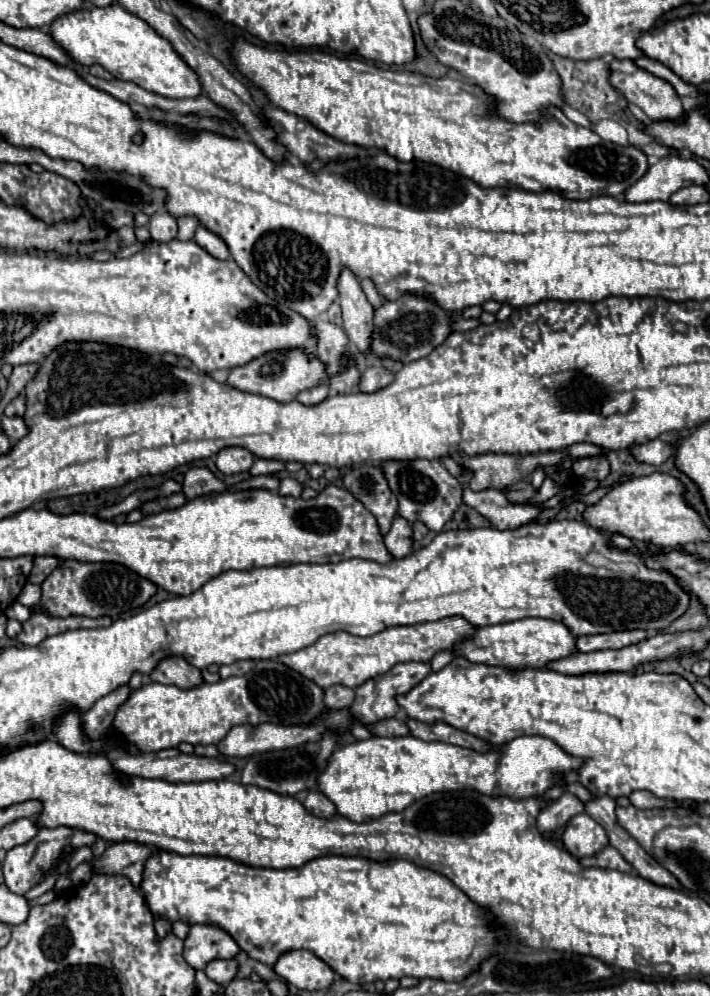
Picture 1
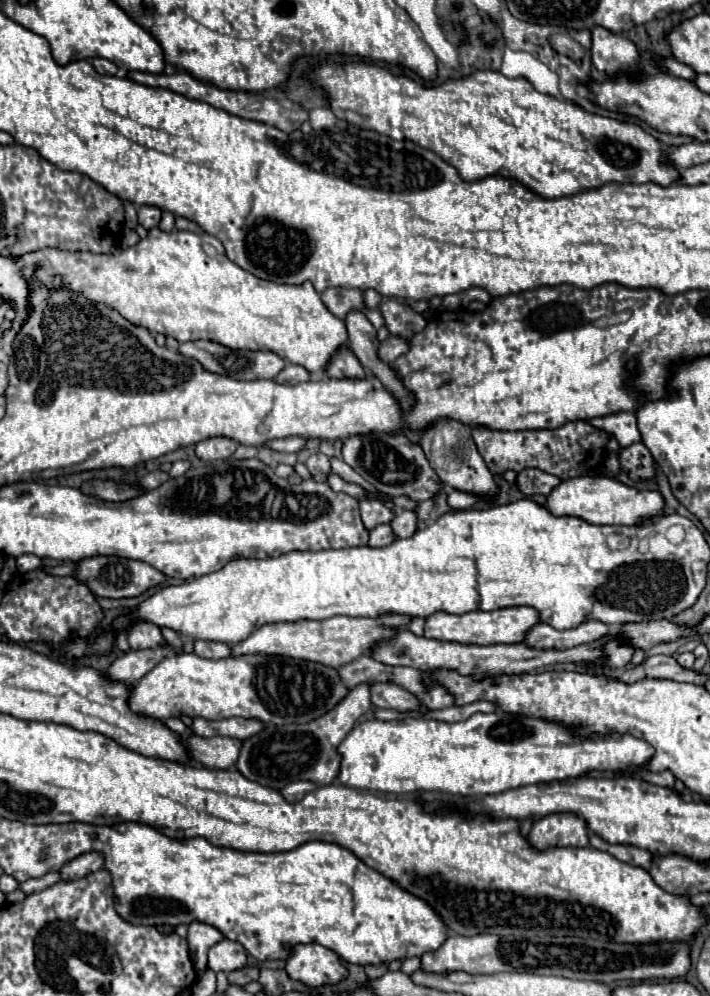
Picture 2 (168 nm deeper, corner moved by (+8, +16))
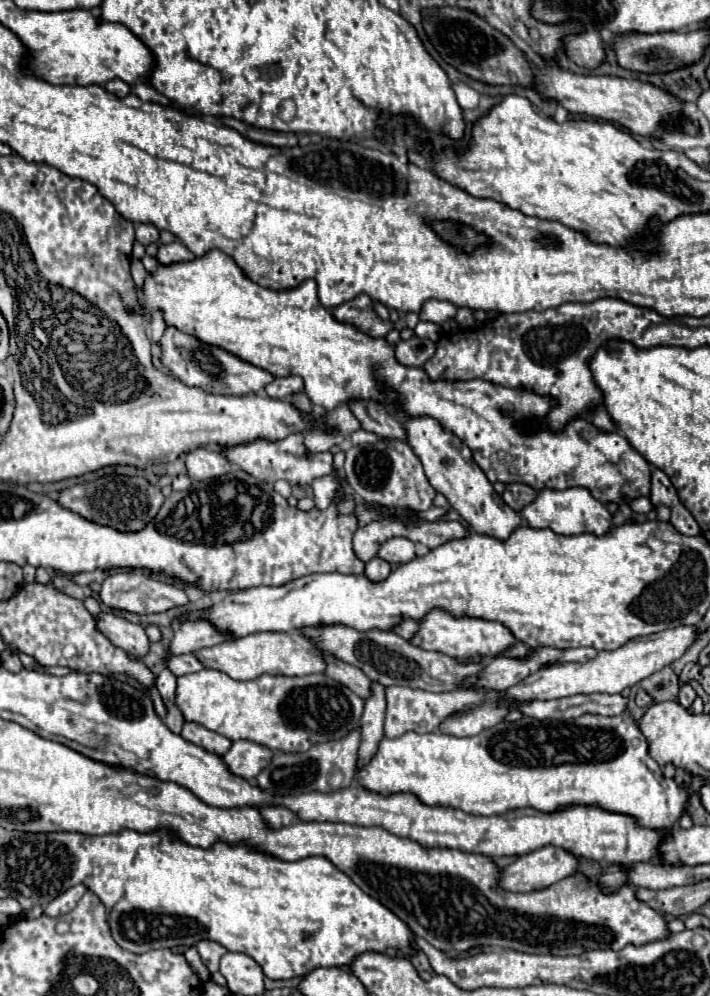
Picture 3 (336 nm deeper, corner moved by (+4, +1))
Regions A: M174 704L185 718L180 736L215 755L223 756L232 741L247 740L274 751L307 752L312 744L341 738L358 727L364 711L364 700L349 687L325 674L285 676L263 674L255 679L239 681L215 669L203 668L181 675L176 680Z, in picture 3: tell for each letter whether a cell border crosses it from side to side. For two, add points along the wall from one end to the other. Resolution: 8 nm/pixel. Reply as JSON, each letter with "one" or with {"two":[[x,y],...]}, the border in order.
{"A":{"two":[[185,722],[198,722],[210,730],[223,734],[231,742]]}}

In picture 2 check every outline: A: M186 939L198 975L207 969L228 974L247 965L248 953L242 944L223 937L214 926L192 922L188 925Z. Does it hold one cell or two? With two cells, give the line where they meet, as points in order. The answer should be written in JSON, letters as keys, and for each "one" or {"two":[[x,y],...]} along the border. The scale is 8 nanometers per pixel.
{"A":{"two":[[224,937],[208,951],[208,968]]}}

